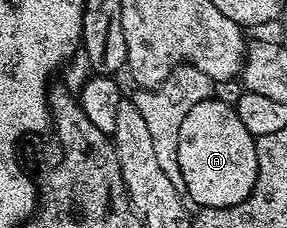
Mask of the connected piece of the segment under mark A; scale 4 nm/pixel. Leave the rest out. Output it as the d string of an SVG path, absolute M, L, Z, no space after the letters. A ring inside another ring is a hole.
M210 99L191 107L187 111L187 119L183 119L183 127L179 127L179 143L177 158L181 172L180 184L183 193L201 209L222 209L243 203L251 195L257 178L257 143L255 138L243 127L236 108L225 101Z

